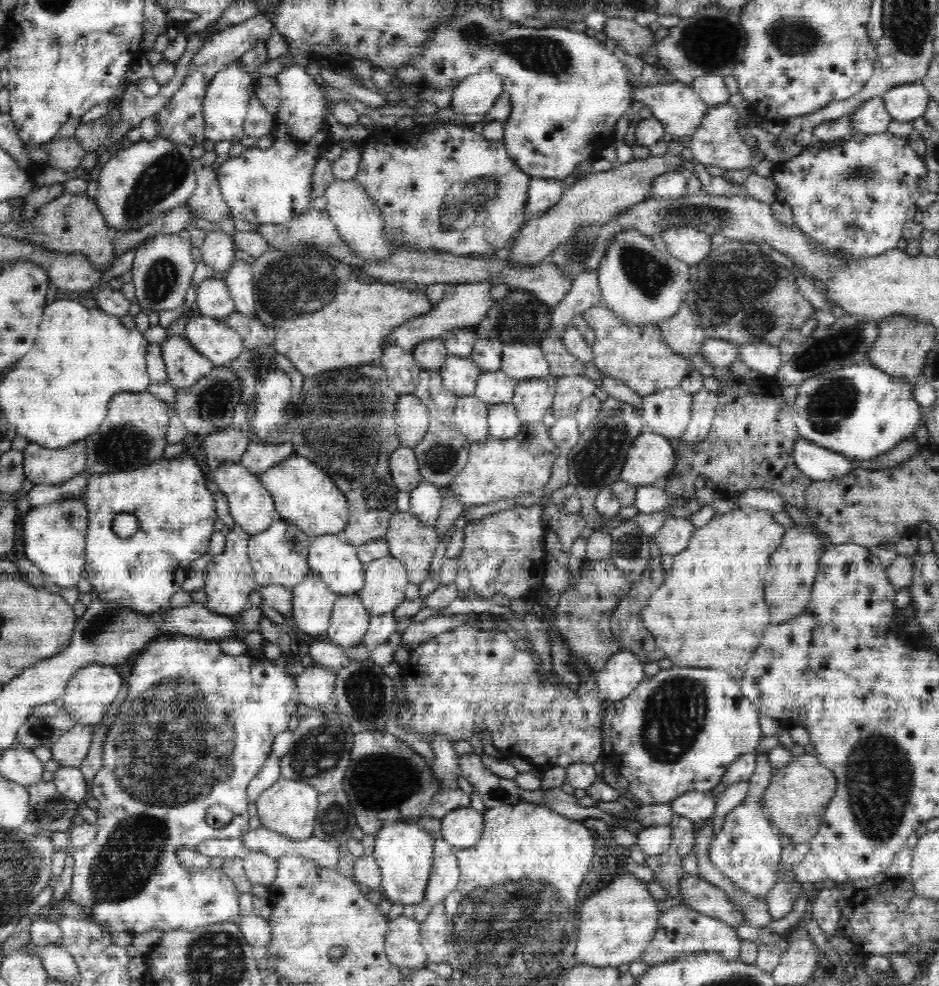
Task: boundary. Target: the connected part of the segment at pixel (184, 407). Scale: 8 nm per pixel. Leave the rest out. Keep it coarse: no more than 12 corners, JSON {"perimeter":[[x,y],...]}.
{"perimeter":[[215,367],[176,391],[172,414],[187,433],[233,425],[240,377]]}

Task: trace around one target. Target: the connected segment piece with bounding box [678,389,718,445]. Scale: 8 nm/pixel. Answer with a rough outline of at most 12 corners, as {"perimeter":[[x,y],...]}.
{"perimeter":[[718,392],[693,395],[691,422],[678,440],[686,445],[703,442],[712,429]]}

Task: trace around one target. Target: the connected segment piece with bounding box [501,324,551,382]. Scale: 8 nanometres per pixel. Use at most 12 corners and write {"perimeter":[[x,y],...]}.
{"perimeter":[[504,344],[501,370],[518,382],[551,375],[540,348],[528,344]]}

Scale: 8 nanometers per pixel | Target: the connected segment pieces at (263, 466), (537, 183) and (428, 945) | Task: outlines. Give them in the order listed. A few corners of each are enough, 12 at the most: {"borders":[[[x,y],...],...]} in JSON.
{"borders":[[[290,442],[250,443],[240,462],[259,475],[292,454]],[[531,178],[524,222],[552,208],[566,189],[560,178]],[[444,903],[420,923],[427,962],[441,963],[449,927]]]}

